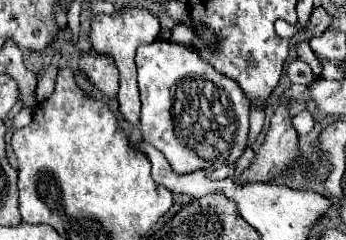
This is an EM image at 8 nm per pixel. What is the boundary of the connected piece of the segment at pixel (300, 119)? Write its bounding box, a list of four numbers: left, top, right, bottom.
[292,110,314,136]

